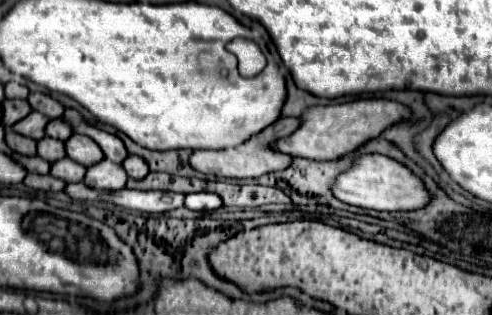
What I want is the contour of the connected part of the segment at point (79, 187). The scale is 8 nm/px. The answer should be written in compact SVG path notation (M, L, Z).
M69 183L65 193L77 201L93 201L93 189L89 189L85 183Z

